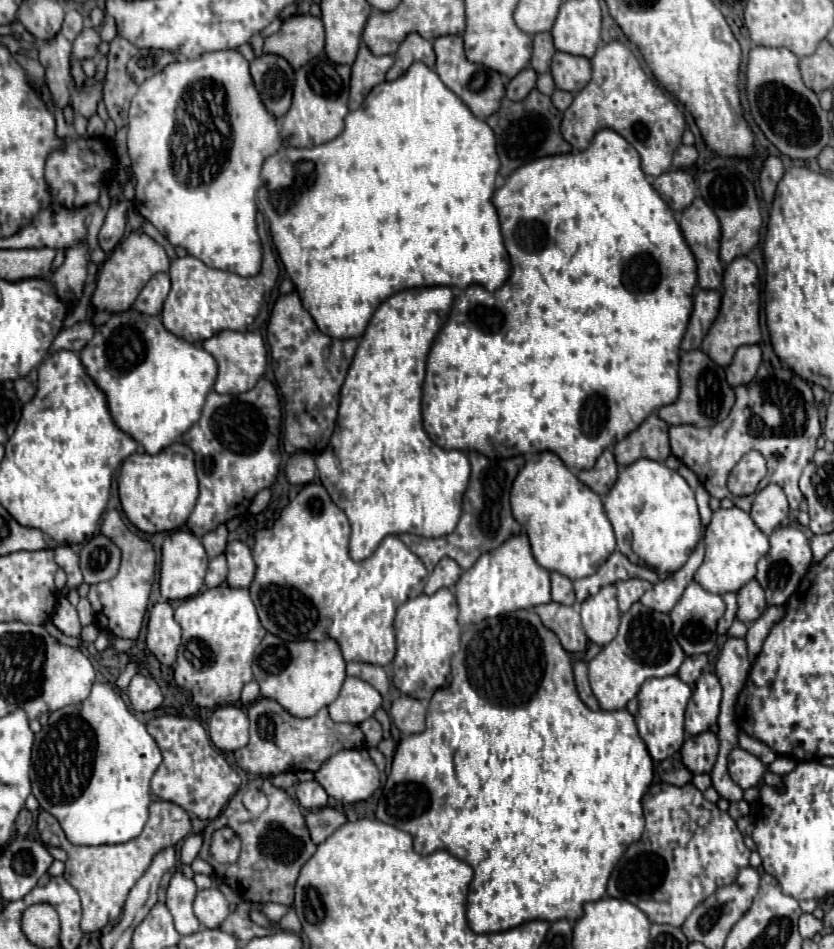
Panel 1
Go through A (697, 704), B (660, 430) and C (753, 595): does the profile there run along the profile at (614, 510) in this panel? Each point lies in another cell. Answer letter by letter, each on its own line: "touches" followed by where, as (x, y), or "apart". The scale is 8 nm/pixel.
A: apart
B: touches (643, 457)
C: apart

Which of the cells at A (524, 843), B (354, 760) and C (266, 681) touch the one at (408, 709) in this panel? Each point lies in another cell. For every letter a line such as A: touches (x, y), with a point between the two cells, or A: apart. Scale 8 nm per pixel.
A: touches (424, 724)
B: apart
C: apart

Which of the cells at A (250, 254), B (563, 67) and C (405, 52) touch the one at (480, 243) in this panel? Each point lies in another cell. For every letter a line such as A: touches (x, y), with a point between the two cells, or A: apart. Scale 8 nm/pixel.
A: touches (261, 176)
B: apart
C: touches (408, 67)

